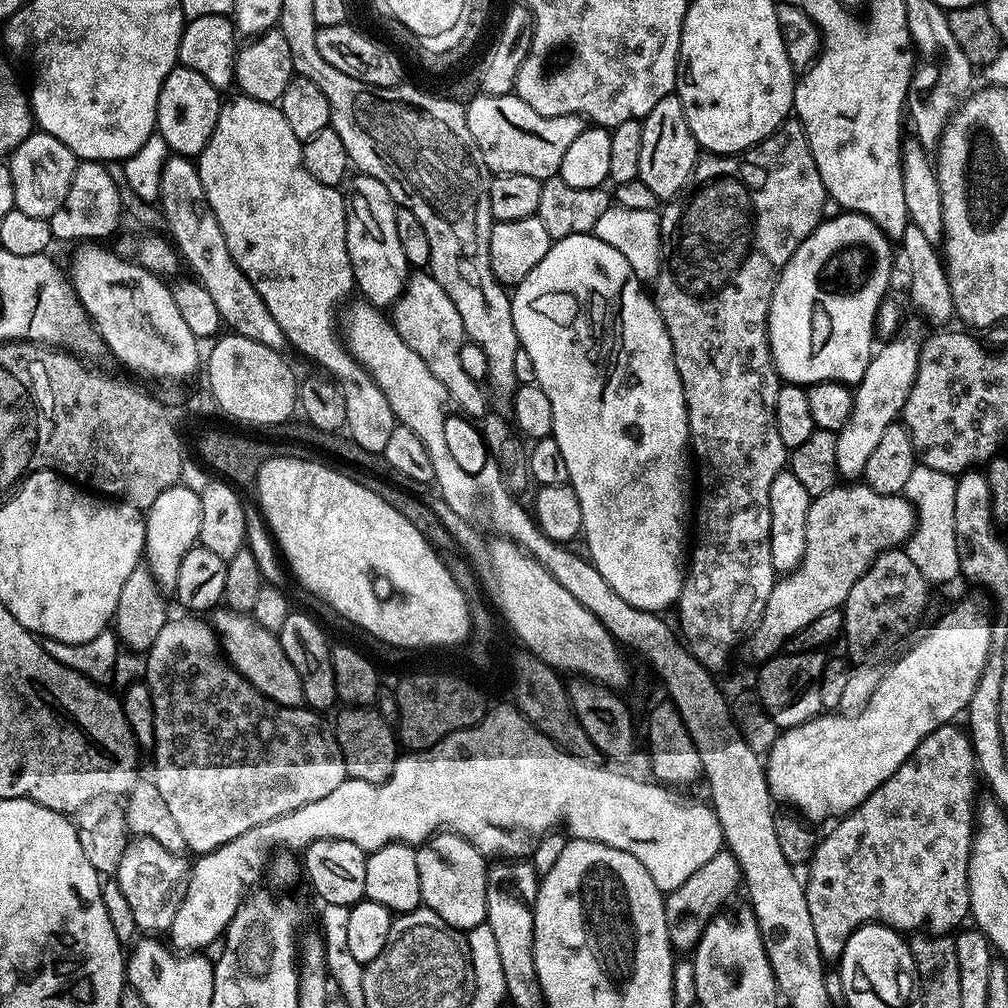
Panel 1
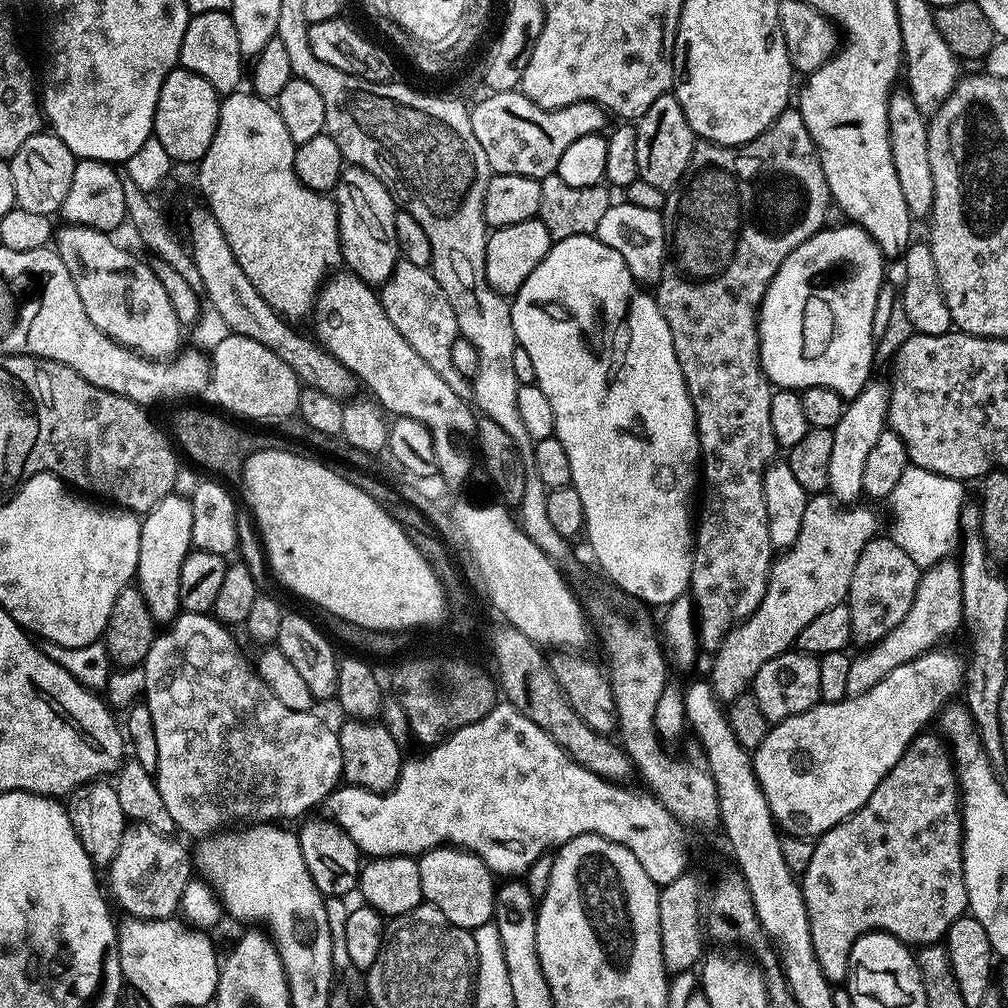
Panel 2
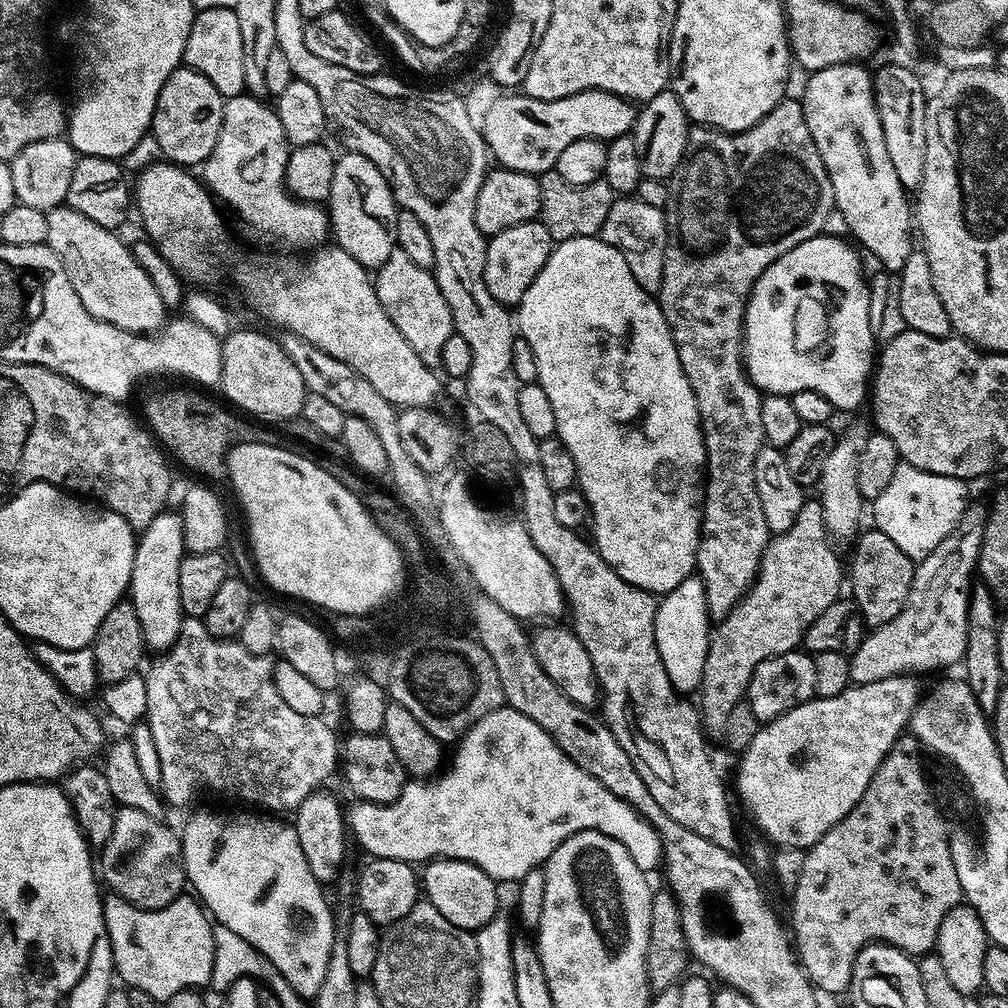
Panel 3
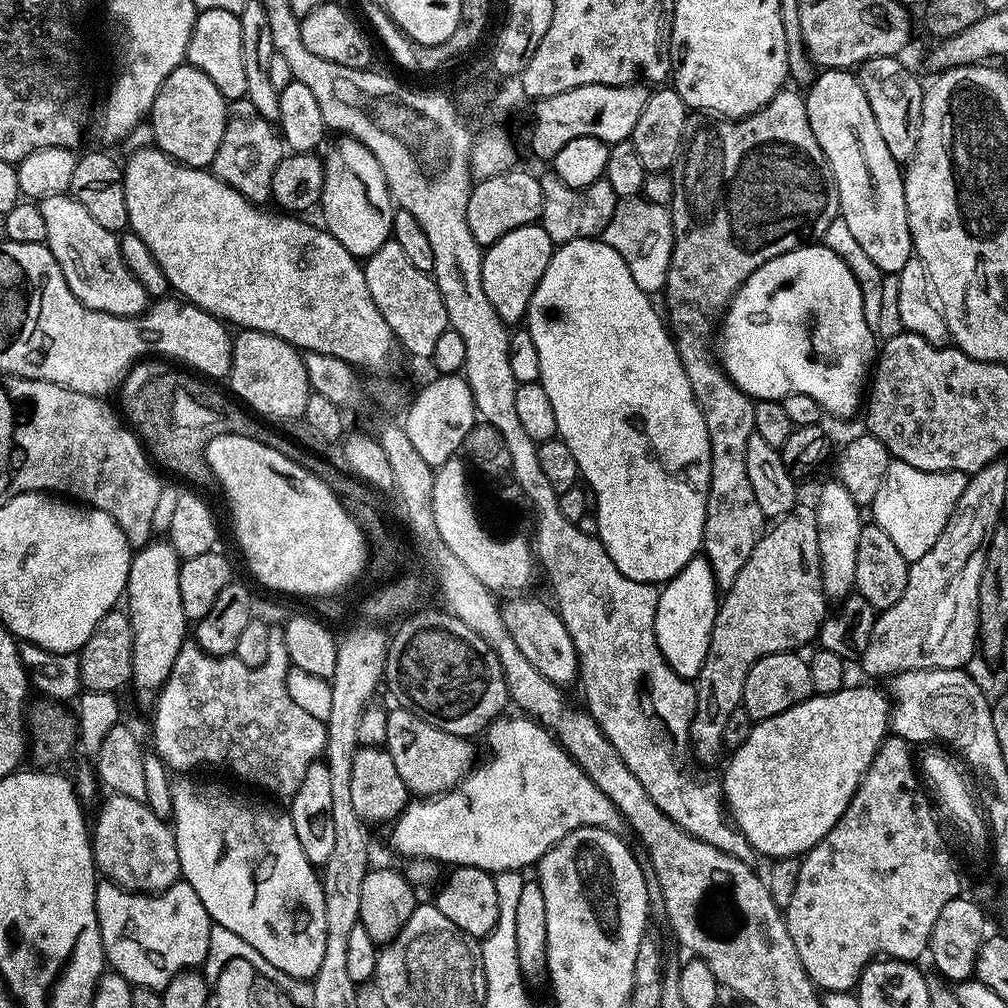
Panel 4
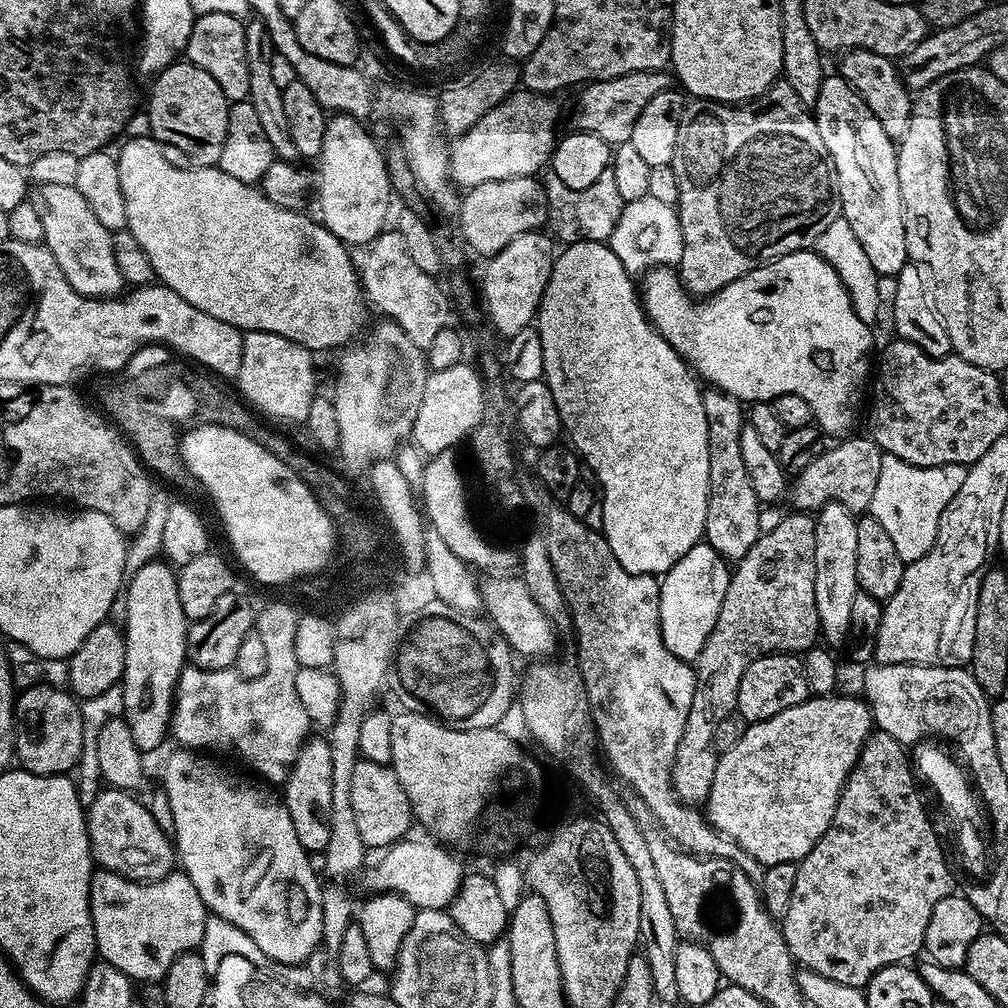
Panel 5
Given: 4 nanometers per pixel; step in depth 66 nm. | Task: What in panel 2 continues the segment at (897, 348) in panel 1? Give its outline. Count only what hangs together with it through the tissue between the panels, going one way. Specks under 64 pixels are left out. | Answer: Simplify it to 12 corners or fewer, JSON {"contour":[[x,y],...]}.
{"contour":[[869,380],[831,428],[828,492],[851,506],[890,406]]}

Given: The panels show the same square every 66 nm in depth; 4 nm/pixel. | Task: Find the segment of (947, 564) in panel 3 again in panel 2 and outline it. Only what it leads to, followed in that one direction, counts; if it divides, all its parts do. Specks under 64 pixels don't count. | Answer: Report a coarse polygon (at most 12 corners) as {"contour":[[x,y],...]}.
{"contour":[[955,559],[921,575],[906,618],[851,657],[847,695],[941,647],[964,623]]}

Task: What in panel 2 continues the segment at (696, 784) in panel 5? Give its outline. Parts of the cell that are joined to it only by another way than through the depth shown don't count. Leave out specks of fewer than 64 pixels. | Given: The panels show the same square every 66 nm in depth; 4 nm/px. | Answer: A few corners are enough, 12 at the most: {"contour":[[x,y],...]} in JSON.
{"contour":[[809,495],[758,610],[706,676],[749,691],[822,610],[847,601],[875,510]]}

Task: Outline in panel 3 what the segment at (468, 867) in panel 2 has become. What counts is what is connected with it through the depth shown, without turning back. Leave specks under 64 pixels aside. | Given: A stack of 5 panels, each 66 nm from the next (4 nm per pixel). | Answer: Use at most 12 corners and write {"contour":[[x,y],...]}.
{"contour":[[465,860],[422,868],[427,903],[454,926],[494,918],[497,881]]}

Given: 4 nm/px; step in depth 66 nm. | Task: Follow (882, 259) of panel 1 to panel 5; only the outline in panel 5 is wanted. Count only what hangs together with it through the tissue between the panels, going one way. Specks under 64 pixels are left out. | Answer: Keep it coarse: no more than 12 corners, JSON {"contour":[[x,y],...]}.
{"contour":[[805,250],[697,300],[644,273],[658,334],[741,402],[844,438],[873,329]]}

